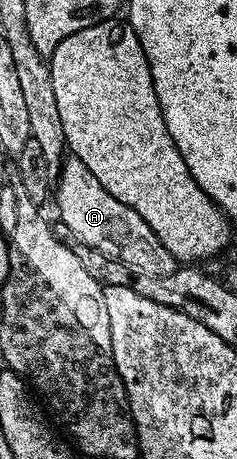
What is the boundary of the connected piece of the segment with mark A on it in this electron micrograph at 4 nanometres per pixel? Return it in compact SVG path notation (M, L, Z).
M68 155L62 161L57 172L57 189L53 198L59 202L58 219L88 246L93 246L93 250L101 250L101 254L117 258L141 274L164 276L175 271L175 256L169 254L165 246L161 246L161 238L149 230L149 222L145 222L137 210L125 206L125 202L117 202L117 198L113 198L113 194L109 194L109 190L105 190L97 178L93 178L89 166L85 166L81 158Z

